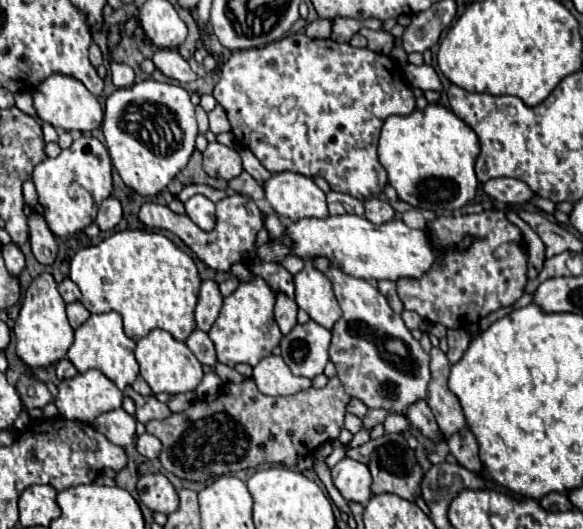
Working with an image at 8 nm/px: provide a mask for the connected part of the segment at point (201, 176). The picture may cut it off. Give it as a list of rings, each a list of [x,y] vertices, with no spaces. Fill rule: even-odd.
[[[198,150],[192,154],[188,166],[172,180],[172,186],[168,186],[168,190],[176,196],[186,184],[208,184],[208,186],[218,188],[218,190],[226,190],[228,188],[228,182],[224,182],[220,178],[212,178],[212,176],[208,176],[202,170],[202,154]]]

